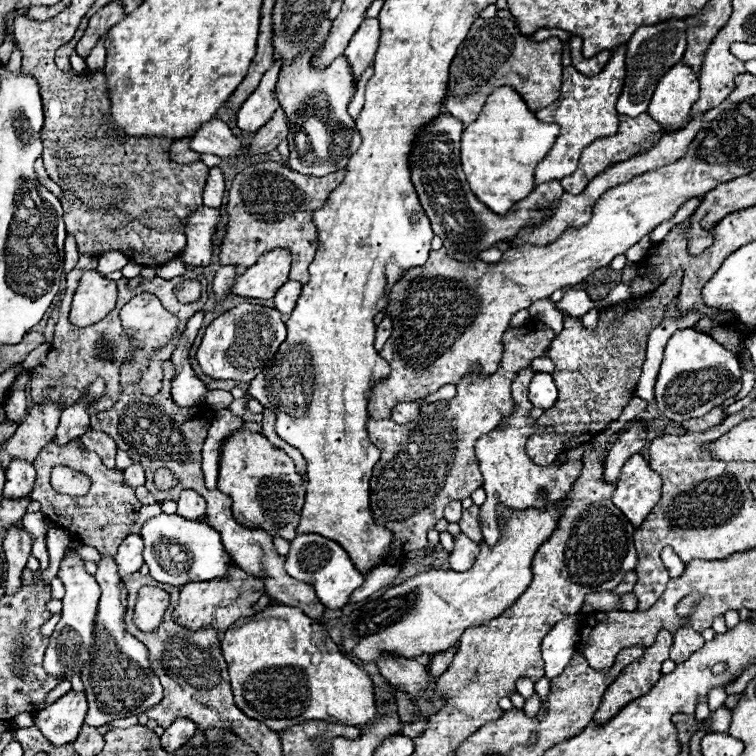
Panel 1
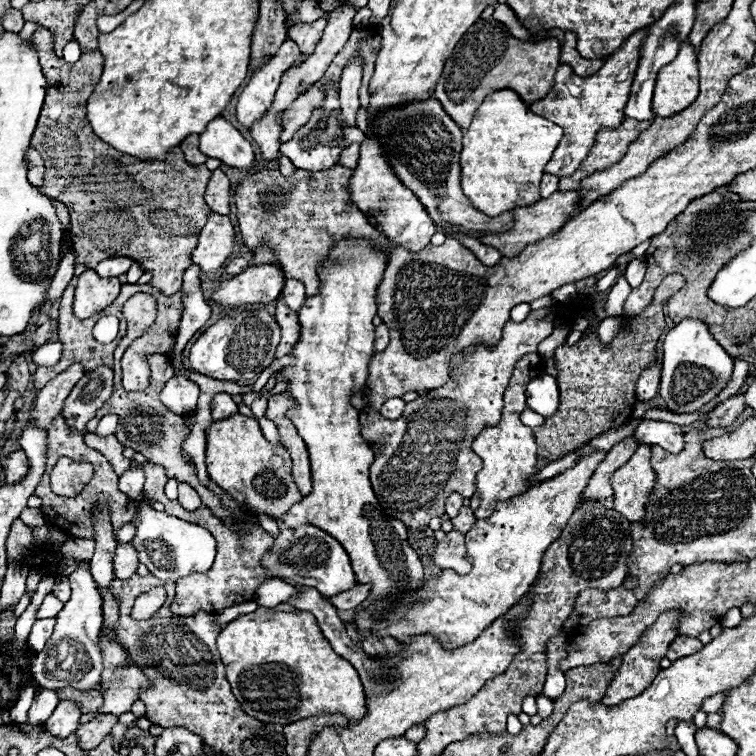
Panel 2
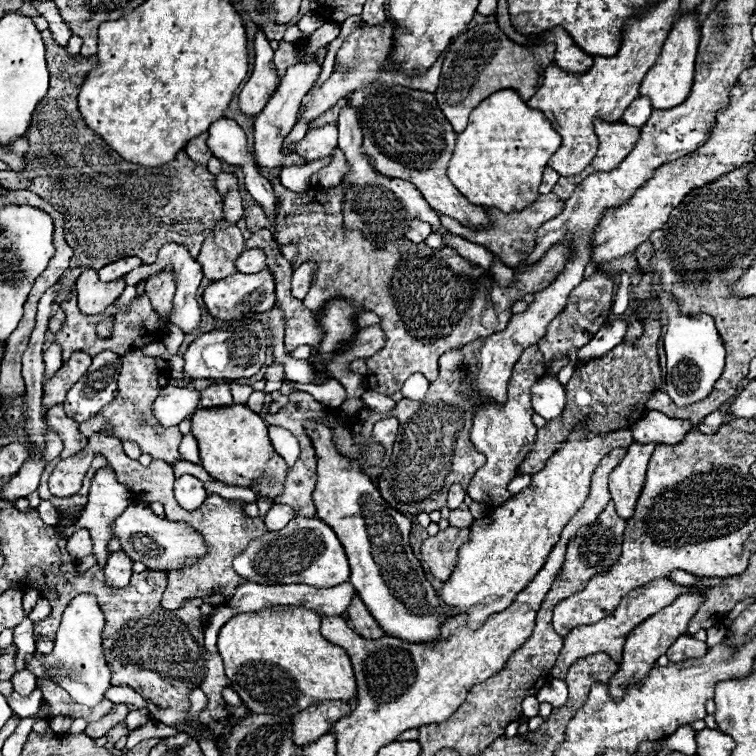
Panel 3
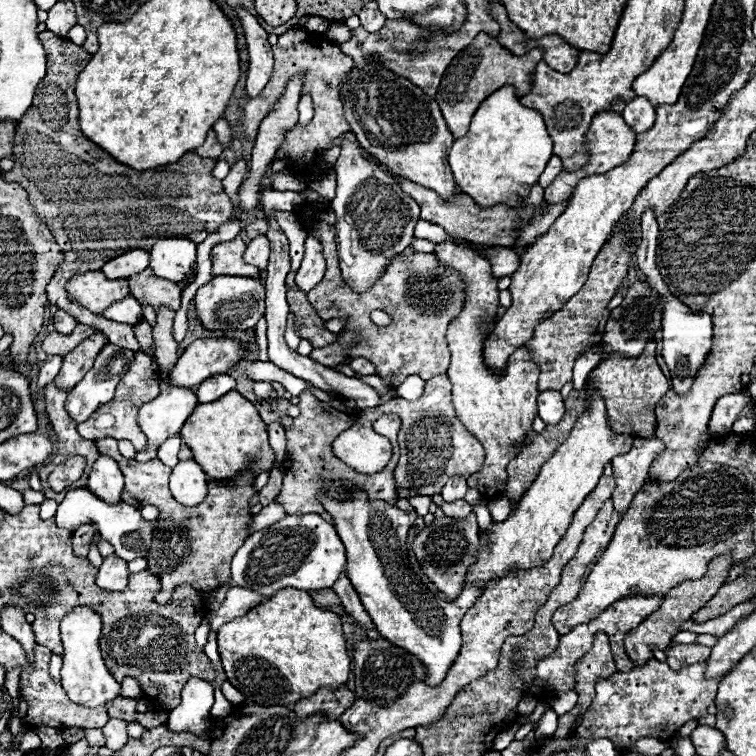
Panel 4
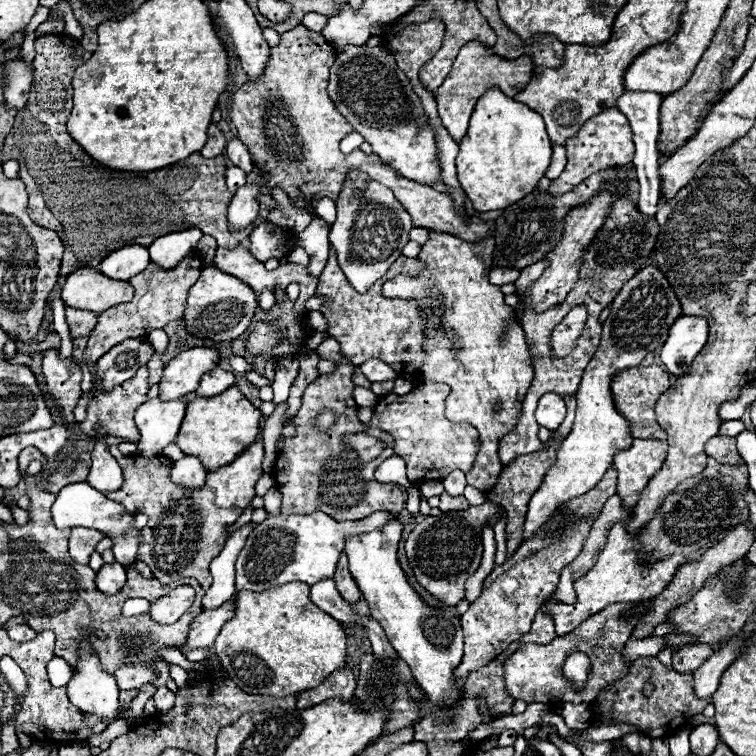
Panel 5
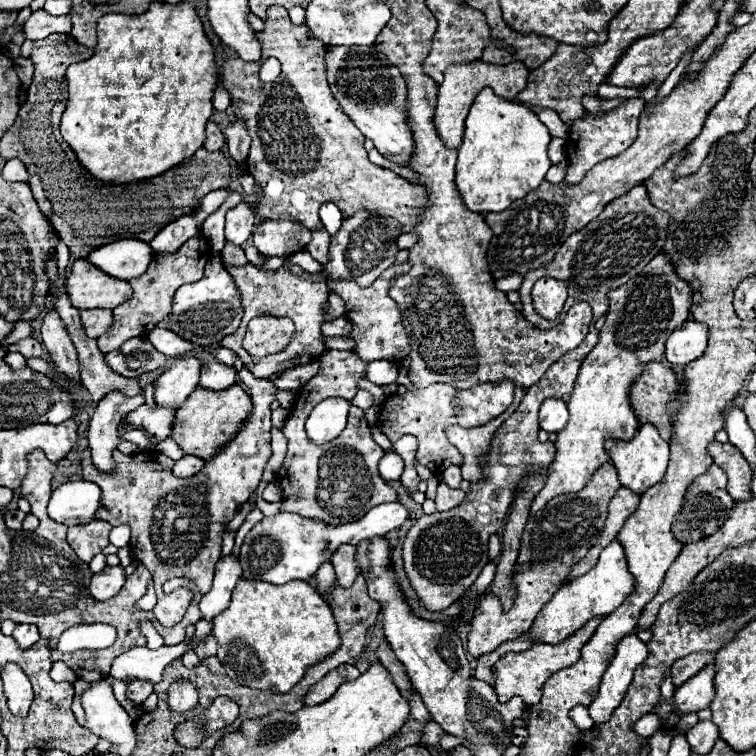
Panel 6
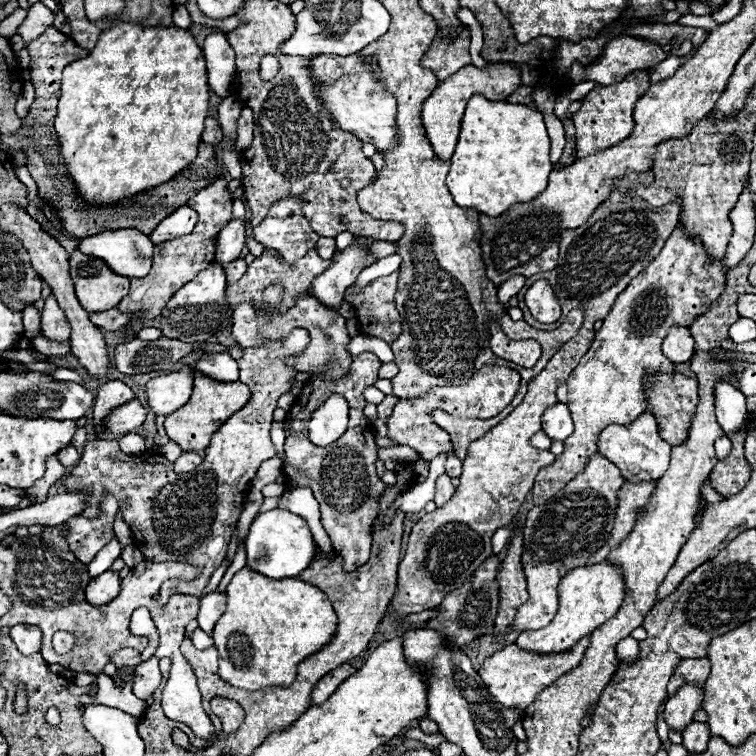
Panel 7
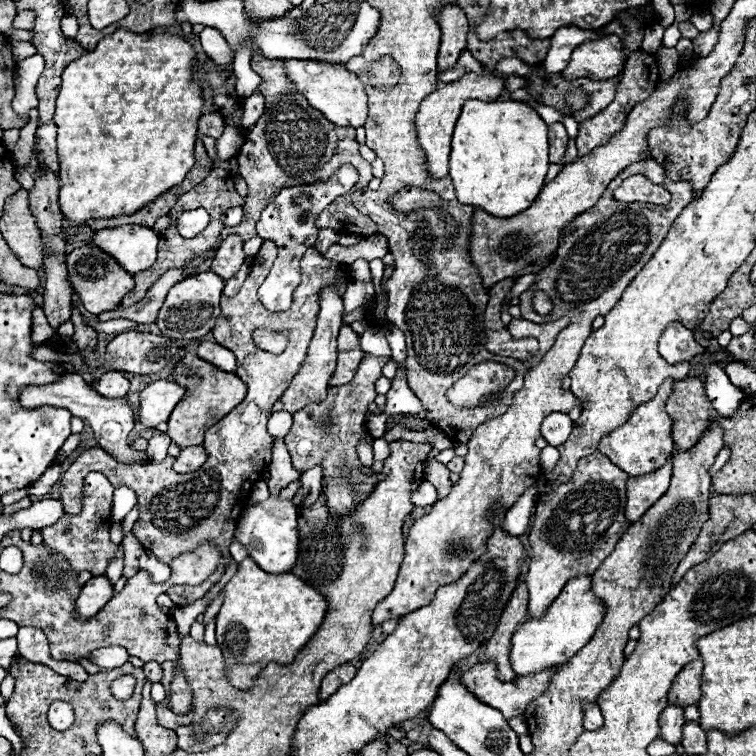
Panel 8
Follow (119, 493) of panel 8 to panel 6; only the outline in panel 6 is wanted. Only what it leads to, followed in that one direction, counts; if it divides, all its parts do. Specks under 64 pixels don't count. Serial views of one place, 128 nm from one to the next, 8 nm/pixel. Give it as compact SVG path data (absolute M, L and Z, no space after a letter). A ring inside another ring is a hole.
M120 524L120 526L114 526L112 532L110 532L110 542L118 548L124 548L130 544L130 526L126 524Z

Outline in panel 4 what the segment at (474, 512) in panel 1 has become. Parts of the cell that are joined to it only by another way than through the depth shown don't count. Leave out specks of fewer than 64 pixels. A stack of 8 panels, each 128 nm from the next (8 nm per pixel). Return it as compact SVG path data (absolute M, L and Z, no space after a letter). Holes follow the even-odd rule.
M456 500L456 502L444 502L442 510L444 510L446 516L464 518L464 516L468 516L472 512L472 506L466 500Z

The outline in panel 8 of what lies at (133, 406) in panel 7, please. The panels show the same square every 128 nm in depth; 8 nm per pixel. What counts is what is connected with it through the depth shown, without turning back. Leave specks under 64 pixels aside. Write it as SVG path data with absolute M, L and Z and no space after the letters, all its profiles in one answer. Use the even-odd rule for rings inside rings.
M66 374L60 376L60 380L46 384L46 386L24 386L18 396L20 404L28 410L44 408L44 406L54 406L54 408L66 408L72 416L84 418L90 422L90 426L96 432L96 442L102 446L106 452L110 452L116 460L126 462L126 464L143 464L148 460L146 452L136 452L128 448L128 434L136 424L136 414L132 410L132 404L126 398L104 398L96 390L92 390L80 374Z

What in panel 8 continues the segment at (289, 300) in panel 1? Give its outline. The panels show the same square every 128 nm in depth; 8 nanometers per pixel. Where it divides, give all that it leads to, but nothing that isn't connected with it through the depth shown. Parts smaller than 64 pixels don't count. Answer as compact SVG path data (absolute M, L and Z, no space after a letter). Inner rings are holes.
M320 230L320 236L318 236L318 242L314 244L314 248L318 252L328 252L328 248L338 242L338 238L340 238L340 234L336 230Z

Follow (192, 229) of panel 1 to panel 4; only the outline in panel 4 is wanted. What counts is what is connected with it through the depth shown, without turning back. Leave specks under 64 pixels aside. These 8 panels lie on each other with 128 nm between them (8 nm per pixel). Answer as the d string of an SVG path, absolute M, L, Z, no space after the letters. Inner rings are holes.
M236 236L236 240L216 244L216 248L212 248L212 276L260 276L258 268L242 262L244 250L246 244L240 236Z

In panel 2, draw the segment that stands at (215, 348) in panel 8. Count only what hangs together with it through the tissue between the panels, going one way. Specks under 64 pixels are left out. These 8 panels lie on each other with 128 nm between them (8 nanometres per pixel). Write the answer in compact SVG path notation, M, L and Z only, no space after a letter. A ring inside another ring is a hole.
M226 392L216 394L214 400L212 400L212 420L214 420L214 422L216 422L216 420L224 420L224 418L234 416L234 414L238 414L238 406L236 406L236 402L232 400L232 396L226 394Z

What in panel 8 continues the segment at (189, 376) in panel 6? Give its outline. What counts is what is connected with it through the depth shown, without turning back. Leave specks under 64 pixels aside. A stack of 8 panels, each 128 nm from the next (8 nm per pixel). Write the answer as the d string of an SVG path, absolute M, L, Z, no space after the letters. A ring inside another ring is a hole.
M156 380L148 384L140 394L140 422L146 428L156 428L170 418L182 396L186 396L186 388L174 380Z

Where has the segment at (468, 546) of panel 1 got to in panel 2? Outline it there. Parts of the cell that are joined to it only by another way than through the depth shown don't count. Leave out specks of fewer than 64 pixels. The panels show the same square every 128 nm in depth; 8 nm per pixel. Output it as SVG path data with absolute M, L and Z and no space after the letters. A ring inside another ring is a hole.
M456 530L448 532L444 542L436 544L436 550L434 550L432 558L434 558L434 564L440 570L450 568L458 574L470 572L470 566L472 566L472 560L468 560L468 556L466 556L464 536L460 536L460 532L456 532Z

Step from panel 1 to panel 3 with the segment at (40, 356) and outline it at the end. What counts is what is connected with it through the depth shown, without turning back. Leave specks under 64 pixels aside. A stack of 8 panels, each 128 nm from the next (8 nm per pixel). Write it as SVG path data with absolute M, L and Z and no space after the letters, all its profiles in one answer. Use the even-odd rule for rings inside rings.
M52 342L48 346L48 350L44 352L44 364L46 364L46 374L44 374L46 380L50 376L54 376L58 372L58 368L62 366L62 350L60 350L60 346L56 342Z

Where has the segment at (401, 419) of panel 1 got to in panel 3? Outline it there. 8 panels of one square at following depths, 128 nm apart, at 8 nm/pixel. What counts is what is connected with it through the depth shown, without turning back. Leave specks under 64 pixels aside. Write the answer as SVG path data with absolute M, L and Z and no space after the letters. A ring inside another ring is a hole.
M364 392L362 400L364 400L366 408L370 408L374 412L388 412L388 410L396 408L396 402L390 396L382 396L376 392Z

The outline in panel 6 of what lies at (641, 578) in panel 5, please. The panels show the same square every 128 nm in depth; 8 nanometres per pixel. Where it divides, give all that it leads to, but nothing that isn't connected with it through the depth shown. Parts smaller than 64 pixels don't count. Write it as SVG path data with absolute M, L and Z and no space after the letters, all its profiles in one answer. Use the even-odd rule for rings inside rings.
M712 464L712 468L708 468L706 474L692 480L684 496L684 508L680 508L680 516L676 518L676 524L672 524L672 534L676 536L676 540L680 540L680 544L692 544L696 540L704 540L712 536L712 532L718 532L724 526L730 508L734 508L736 504L734 498L726 492L726 484L728 484L728 476L716 464ZM612 540L600 552L598 564L588 574L584 574L580 578L574 578L572 582L564 584L552 596L552 600L536 616L534 628L530 628L530 632L532 632L532 636L534 636L536 642L542 642L542 644L558 644L564 638L572 636L588 620L592 620L596 616L606 616L606 614L614 612L634 592L634 586L636 586L634 584L634 576L628 572L624 548L620 546L618 540Z

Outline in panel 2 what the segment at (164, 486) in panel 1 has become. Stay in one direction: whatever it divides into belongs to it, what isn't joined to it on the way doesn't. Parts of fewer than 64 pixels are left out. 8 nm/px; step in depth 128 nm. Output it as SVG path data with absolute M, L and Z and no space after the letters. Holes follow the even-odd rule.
M143 463L142 468L146 472L146 484L144 484L144 490L148 492L148 496L152 496L154 500L162 502L166 506L166 512L176 516L176 518L182 518L186 522L194 522L194 524L200 524L204 526L206 530L212 532L212 536L216 538L218 542L218 554L216 554L216 560L212 564L212 568L204 574L192 574L192 576L186 576L186 578L180 578L176 582L176 600L172 602L170 610L176 614L176 616L194 616L198 610L204 610L204 612L222 612L224 608L230 608L230 606L236 606L236 604L244 604L244 602L250 602L252 596L254 596L254 590L264 584L266 580L272 578L272 572L268 572L262 564L260 564L260 558L264 556L264 552L268 552L268 548L272 548L272 536L268 532L264 532L262 528L258 530L252 530L248 534L238 534L238 532L232 532L228 526L224 526L218 518L214 518L210 514L210 510L206 506L202 506L200 510L196 512L186 512L178 502L174 500L168 500L164 496L164 484L166 484L166 471L162 466L156 466L156 464Z

